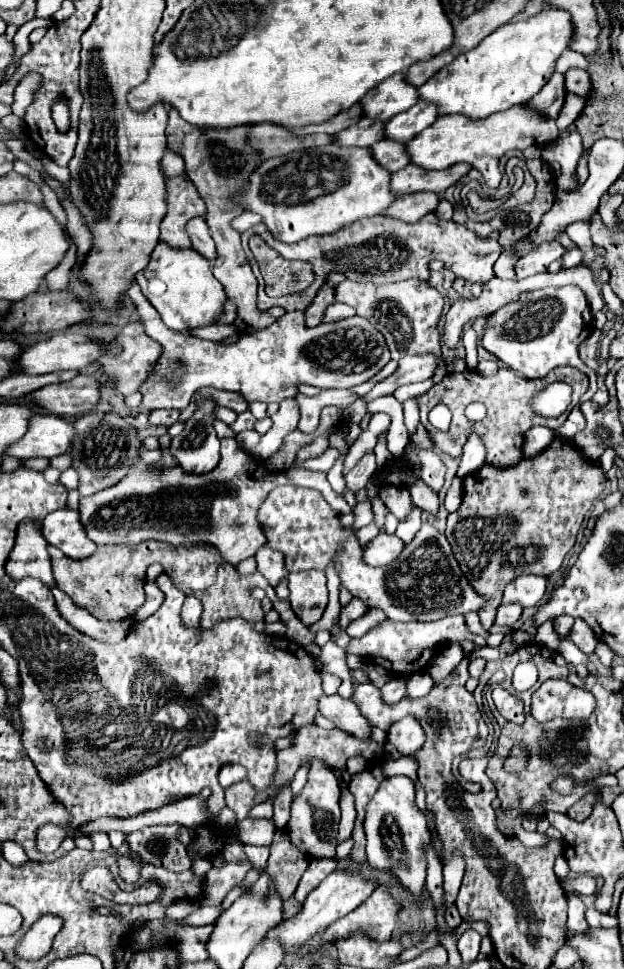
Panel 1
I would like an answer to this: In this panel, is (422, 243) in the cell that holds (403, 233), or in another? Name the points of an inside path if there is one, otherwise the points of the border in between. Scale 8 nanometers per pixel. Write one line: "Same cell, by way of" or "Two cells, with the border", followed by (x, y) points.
Same cell, by way of (418, 229)

